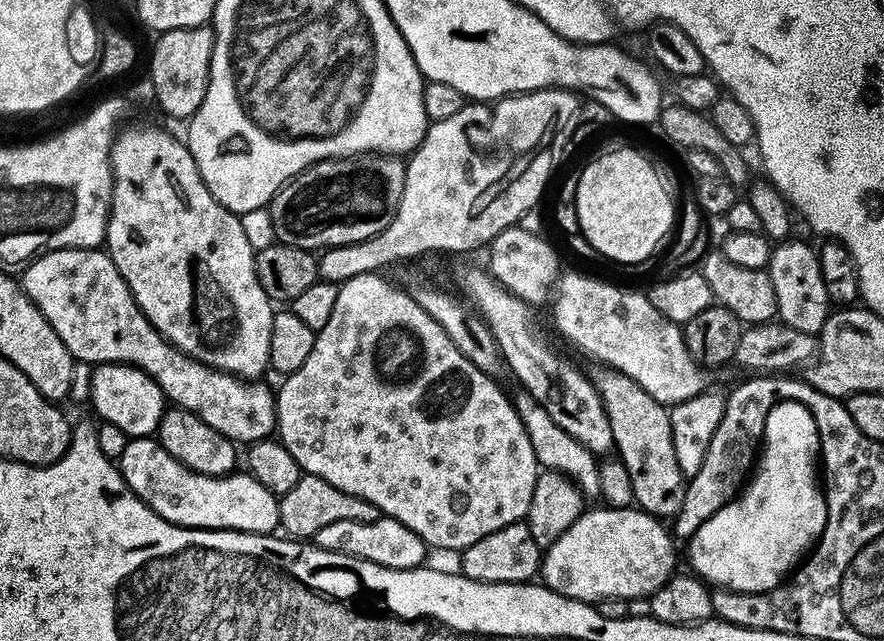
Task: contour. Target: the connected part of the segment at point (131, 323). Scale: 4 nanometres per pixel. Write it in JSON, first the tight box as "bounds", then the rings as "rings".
{"bounds":[22,248,277,446],"rings":[[[63,248],[57,252],[49,252],[38,260],[33,260],[23,269],[22,287],[34,306],[40,308],[41,314],[50,322],[50,326],[62,338],[66,350],[70,350],[73,361],[81,365],[92,364],[131,364],[141,368],[153,376],[163,389],[165,397],[175,407],[185,408],[206,422],[206,426],[214,426],[218,434],[240,446],[256,444],[259,440],[269,439],[277,431],[276,402],[274,392],[264,382],[245,382],[227,372],[217,372],[215,368],[207,368],[189,356],[177,352],[158,329],[146,318],[146,314],[138,306],[130,286],[120,276],[120,271],[111,256],[104,250],[87,248]]]}

